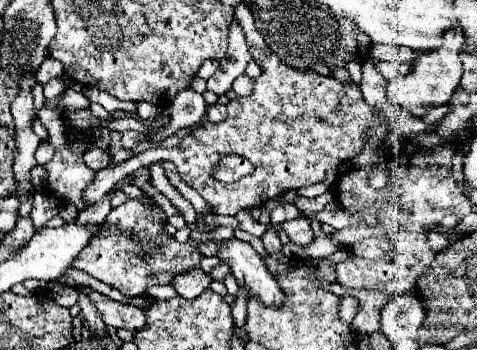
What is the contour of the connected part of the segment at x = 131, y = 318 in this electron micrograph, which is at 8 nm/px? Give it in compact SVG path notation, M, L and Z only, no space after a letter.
M84 289L84 293L94 301L94 305L98 307L98 311L102 313L102 321L106 323L106 327L124 327L124 329L130 329L130 331L140 331L140 327L144 327L146 323L146 315L142 309L138 307L132 307L132 305L124 305L124 303L118 303L118 301L112 301L92 289Z

